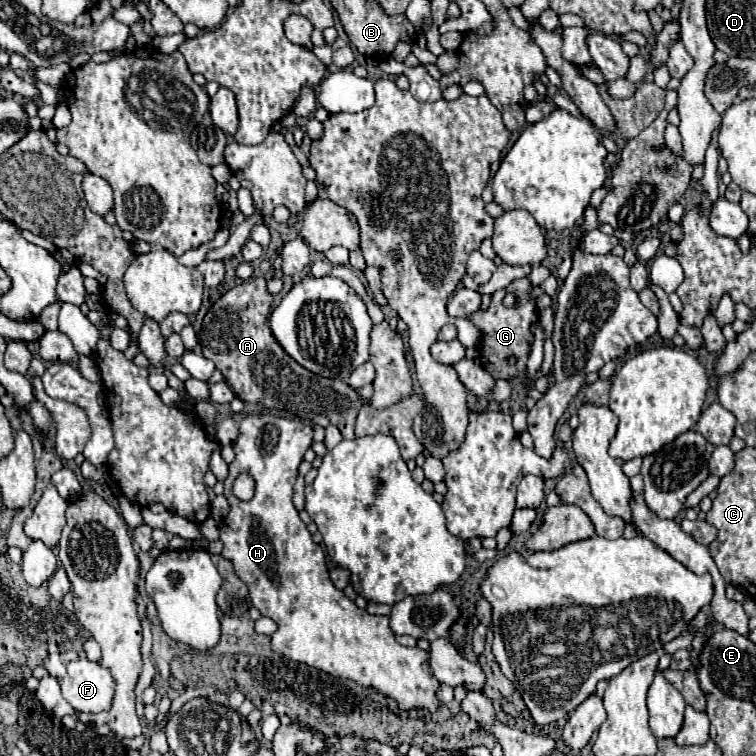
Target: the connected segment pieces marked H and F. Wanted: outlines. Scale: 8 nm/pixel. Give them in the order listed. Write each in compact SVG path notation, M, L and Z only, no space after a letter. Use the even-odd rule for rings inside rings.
M248 415L240 421L240 435L234 443L236 459L230 465L230 473L224 481L224 495L230 501L230 513L220 523L220 541L224 543L222 557L232 561L236 575L248 585L252 605L262 615L276 621L278 631L272 635L274 653L320 669L332 677L350 679L362 687L374 687L380 695L394 699L402 711L428 709L430 713L436 713L442 705L436 697L440 683L436 677L432 677L428 651L422 651L420 647L402 647L388 627L388 617L368 615L330 583L324 549L312 543L306 525L300 521L298 511L292 505L292 487L298 477L298 463L310 447L312 435L312 425L302 420L274 415ZM238 473L248 473L256 481L256 493L250 501L240 501L230 491Z
M80 657L68 665L66 677L58 679L62 697L82 713L100 713L110 709L114 681L108 669Z

